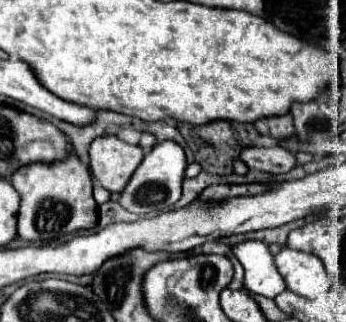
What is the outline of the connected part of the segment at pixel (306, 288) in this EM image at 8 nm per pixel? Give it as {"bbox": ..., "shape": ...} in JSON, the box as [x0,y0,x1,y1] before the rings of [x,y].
{"bbox":[275,247,329,299],"shape":[[[289,247],[275,255],[275,267],[285,279],[285,289],[305,299],[315,299],[329,289],[325,267],[311,253],[297,253]]]}

